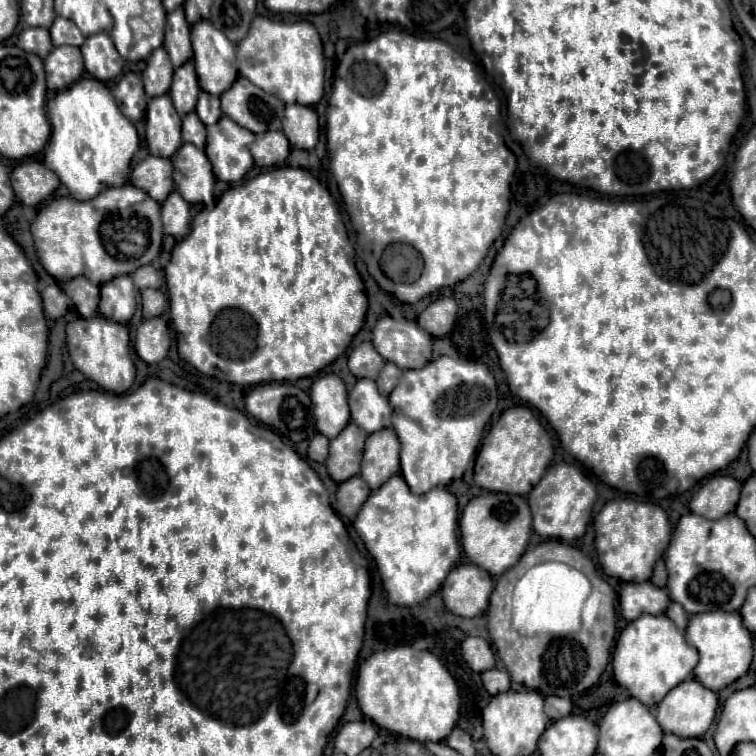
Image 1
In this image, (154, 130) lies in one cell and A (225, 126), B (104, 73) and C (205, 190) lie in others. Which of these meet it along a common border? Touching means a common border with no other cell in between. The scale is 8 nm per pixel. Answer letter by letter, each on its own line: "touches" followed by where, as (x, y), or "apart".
A: apart
B: apart
C: touches (176, 151)

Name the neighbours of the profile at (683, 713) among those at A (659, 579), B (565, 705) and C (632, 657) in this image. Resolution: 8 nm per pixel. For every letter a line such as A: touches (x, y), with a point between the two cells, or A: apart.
A: apart
B: apart
C: touches (670, 689)

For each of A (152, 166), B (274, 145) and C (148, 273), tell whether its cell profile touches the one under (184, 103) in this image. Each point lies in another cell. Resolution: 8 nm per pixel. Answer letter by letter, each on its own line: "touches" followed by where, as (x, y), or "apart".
A: apart
B: apart
C: apart

